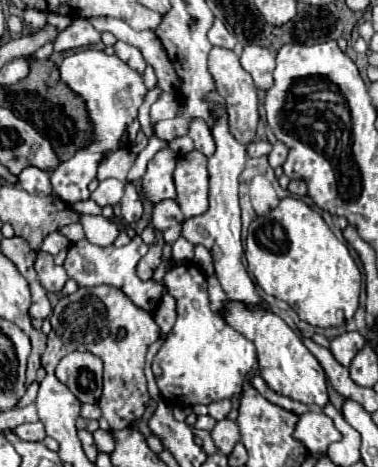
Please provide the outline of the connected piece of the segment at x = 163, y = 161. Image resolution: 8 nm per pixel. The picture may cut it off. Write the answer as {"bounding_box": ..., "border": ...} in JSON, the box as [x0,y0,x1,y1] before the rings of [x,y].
{"bounding_box":[143,147,177,205],"border":[[[171,147],[161,149],[149,163],[147,173],[143,177],[143,197],[155,205],[163,199],[175,199],[175,185],[173,185],[173,171],[175,171],[177,153]]]}

